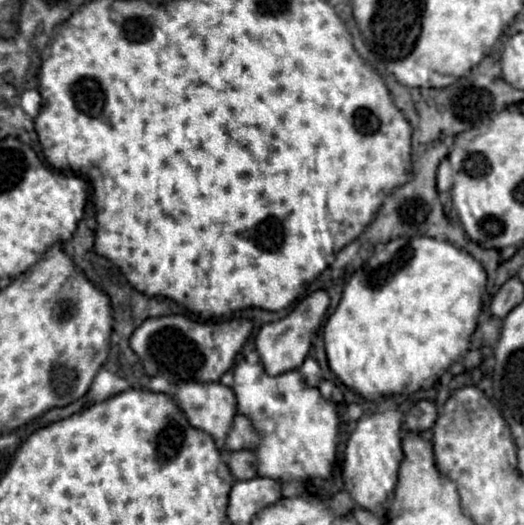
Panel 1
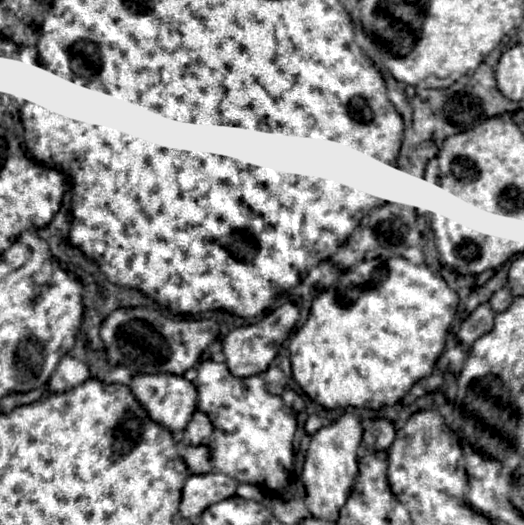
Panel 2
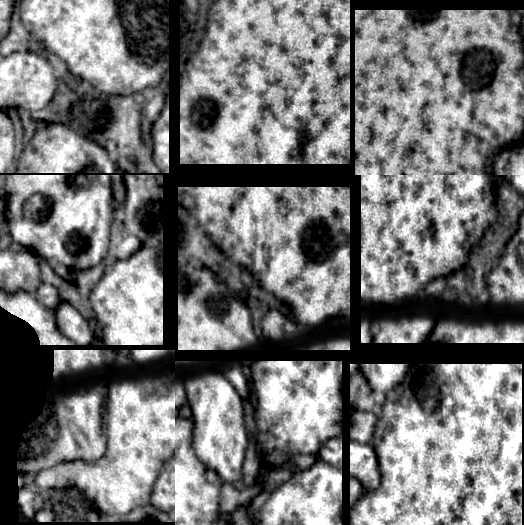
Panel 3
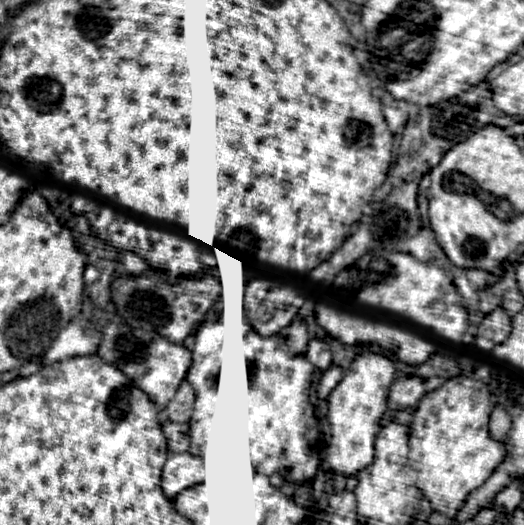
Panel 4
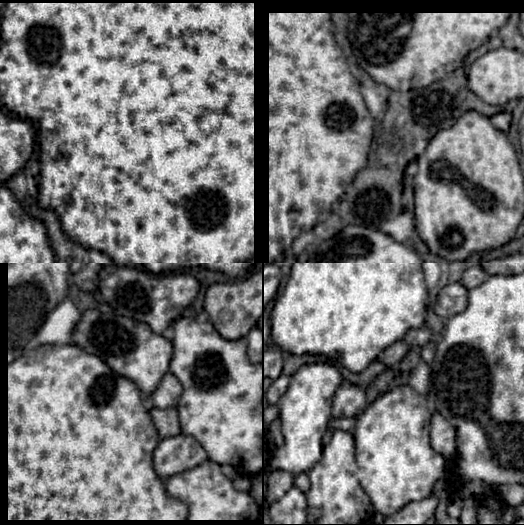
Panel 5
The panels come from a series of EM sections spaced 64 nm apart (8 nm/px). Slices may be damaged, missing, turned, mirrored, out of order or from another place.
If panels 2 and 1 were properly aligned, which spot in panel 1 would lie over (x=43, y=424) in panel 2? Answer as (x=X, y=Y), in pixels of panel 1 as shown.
(x=85, y=432)

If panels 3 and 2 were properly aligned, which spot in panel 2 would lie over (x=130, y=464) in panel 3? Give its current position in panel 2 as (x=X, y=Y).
(x=440, y=516)

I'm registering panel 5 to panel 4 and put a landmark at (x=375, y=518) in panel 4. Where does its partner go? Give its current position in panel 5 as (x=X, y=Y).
(x=324, y=519)

